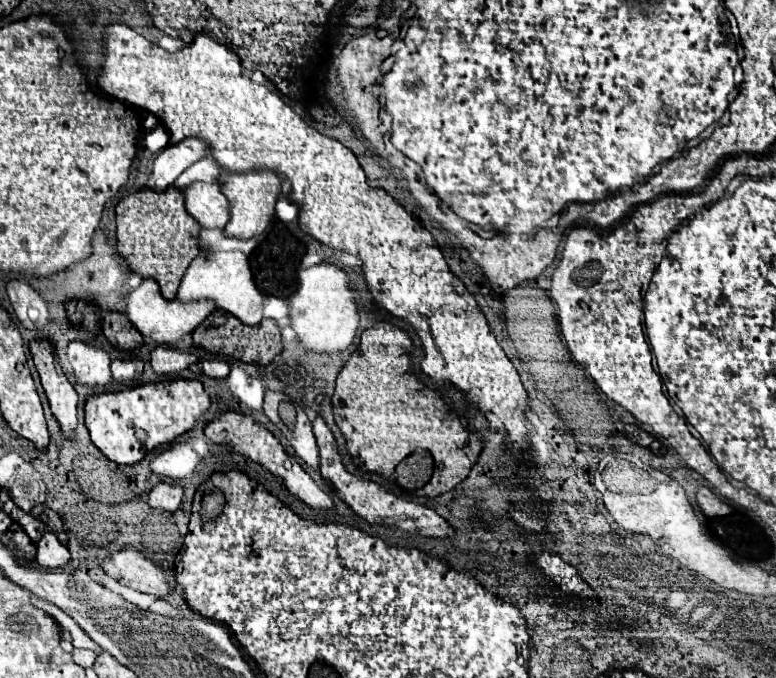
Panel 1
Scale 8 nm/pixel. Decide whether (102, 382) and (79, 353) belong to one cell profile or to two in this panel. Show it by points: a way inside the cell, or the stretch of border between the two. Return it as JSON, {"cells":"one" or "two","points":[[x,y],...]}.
{"cells":"one","points":[[92,367]]}

